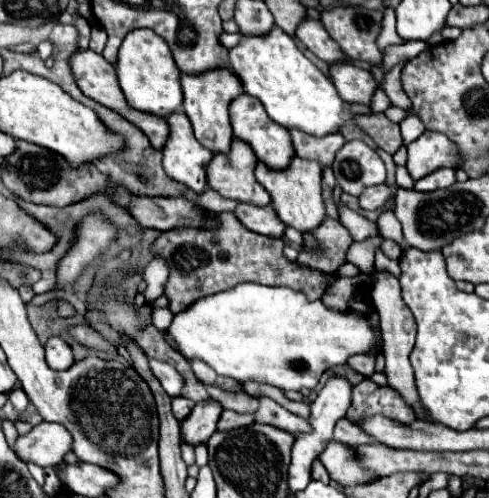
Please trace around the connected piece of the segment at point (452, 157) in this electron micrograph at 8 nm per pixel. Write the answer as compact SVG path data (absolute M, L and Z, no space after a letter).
M425 131L419 139L407 145L407 153L407 171L415 181L443 167L461 167L461 153L455 143L437 131Z

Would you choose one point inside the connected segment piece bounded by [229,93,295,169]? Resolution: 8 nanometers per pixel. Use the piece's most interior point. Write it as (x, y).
(272, 144)

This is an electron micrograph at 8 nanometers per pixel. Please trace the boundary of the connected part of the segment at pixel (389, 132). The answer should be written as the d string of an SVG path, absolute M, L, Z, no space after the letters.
M373 113L373 115L361 115L355 117L357 125L389 155L395 155L399 147L403 147L403 137L399 131L399 125L391 123L383 113Z

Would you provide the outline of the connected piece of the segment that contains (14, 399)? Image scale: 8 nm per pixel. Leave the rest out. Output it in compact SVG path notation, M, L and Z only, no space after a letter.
M13 389L11 393L9 393L9 401L15 405L15 409L19 411L19 413L23 413L25 411L25 407L27 407L27 395L25 395L25 391L23 389Z

